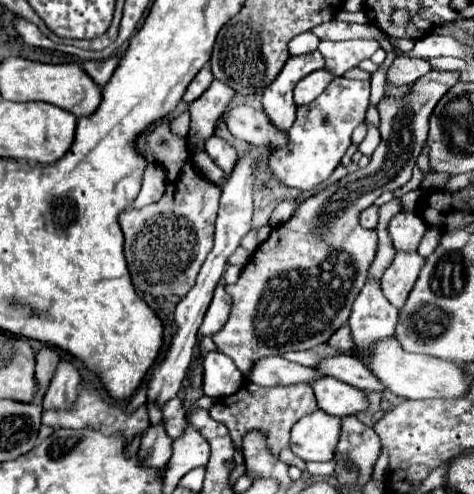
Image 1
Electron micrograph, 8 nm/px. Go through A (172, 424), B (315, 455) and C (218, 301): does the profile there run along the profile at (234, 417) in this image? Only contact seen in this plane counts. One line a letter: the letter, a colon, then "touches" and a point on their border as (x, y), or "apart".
A: apart
B: touches (295, 423)
C: apart

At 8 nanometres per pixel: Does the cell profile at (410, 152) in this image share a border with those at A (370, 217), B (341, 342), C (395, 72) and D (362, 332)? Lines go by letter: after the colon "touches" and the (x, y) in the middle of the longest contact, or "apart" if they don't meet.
A: touches (360, 223)
B: touches (336, 331)
C: touches (422, 75)
D: touches (354, 301)

